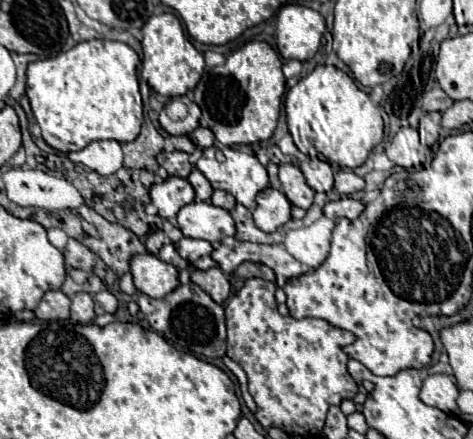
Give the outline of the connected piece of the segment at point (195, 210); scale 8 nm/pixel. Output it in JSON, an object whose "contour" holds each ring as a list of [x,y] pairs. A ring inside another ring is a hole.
{"contour":[[[194,200],[192,204],[180,208],[176,222],[184,236],[202,238],[202,240],[208,240],[210,244],[236,234],[230,212],[200,200]]]}

